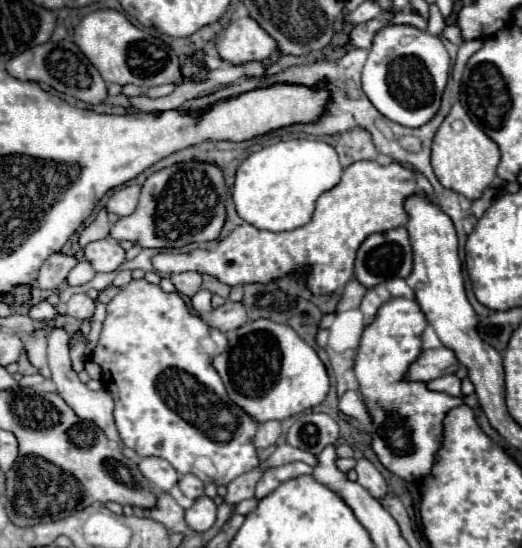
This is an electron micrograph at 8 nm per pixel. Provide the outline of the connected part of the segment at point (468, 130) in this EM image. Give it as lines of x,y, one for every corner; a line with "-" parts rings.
456,103
452,107
450,115
440,125
440,129
434,137
434,145
432,145
432,167
434,167
438,181
446,189
450,189
458,195
464,195
470,201
476,201
492,185
498,163
500,163
498,145
482,129
478,129
470,121
464,107
460,103

